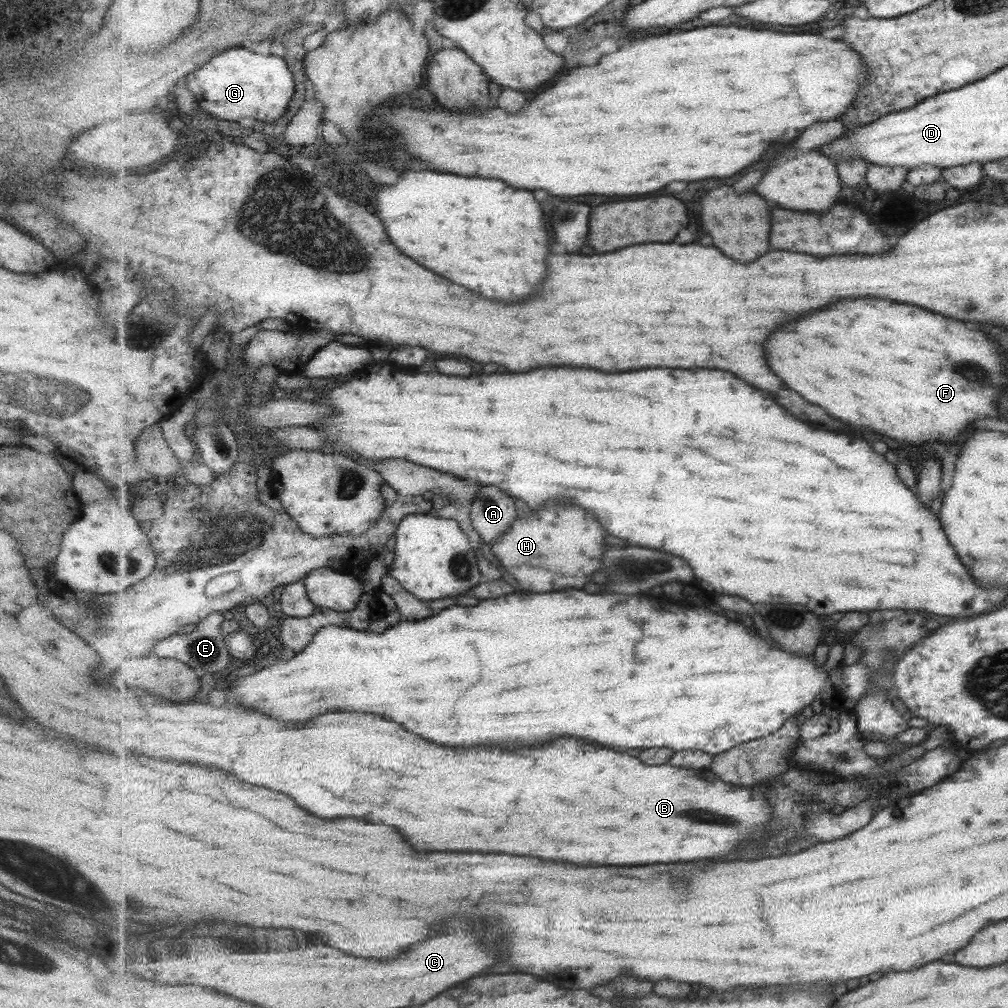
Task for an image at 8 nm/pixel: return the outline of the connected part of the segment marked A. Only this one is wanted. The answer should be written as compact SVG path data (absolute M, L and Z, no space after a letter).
M495 486L482 487L477 500L471 504L470 518L483 542L493 545L518 519L515 500Z

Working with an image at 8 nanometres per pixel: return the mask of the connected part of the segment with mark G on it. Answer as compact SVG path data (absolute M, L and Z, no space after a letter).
M242 46L229 48L214 56L199 70L185 76L184 83L195 93L200 108L218 119L243 124L245 120L269 122L269 126L287 114L295 94L293 72L280 52L271 56L251 52Z

